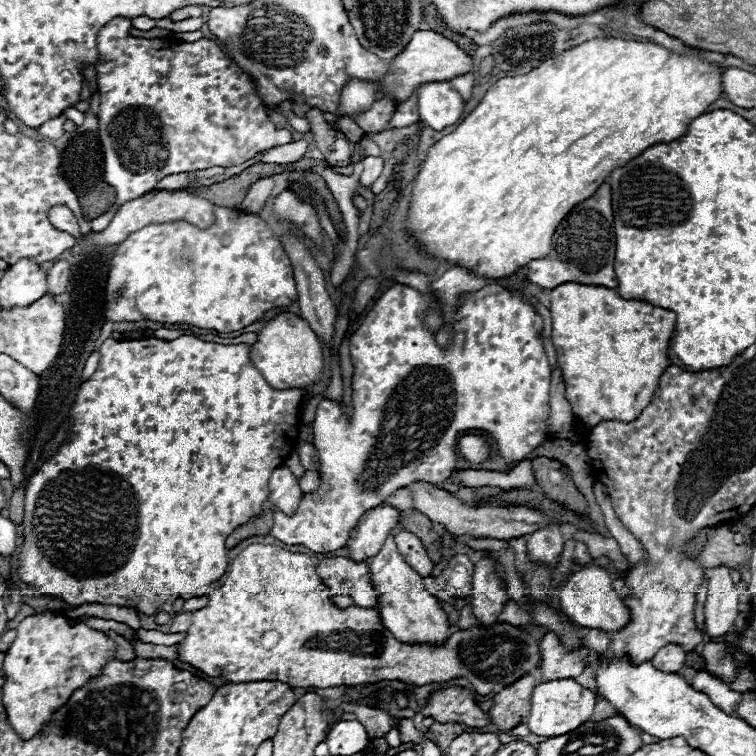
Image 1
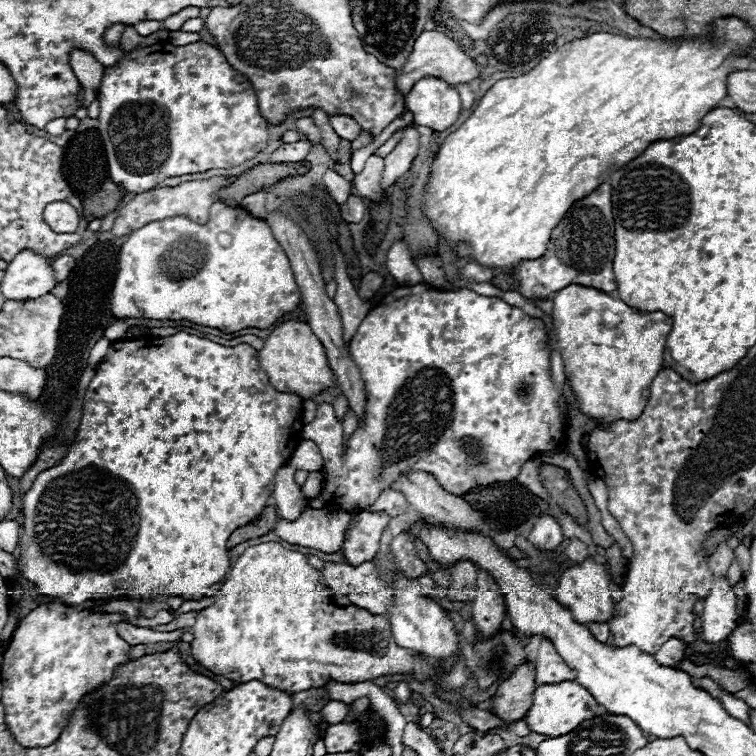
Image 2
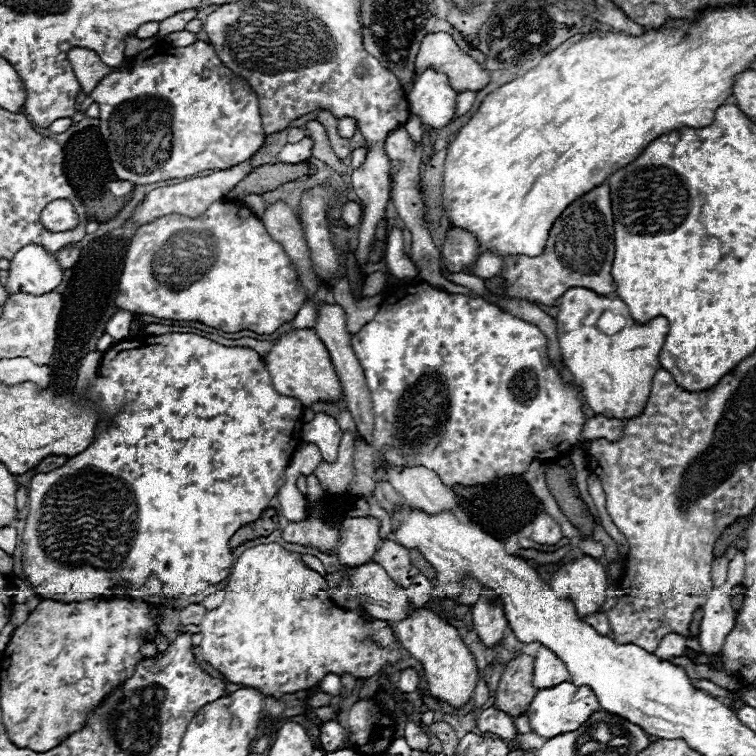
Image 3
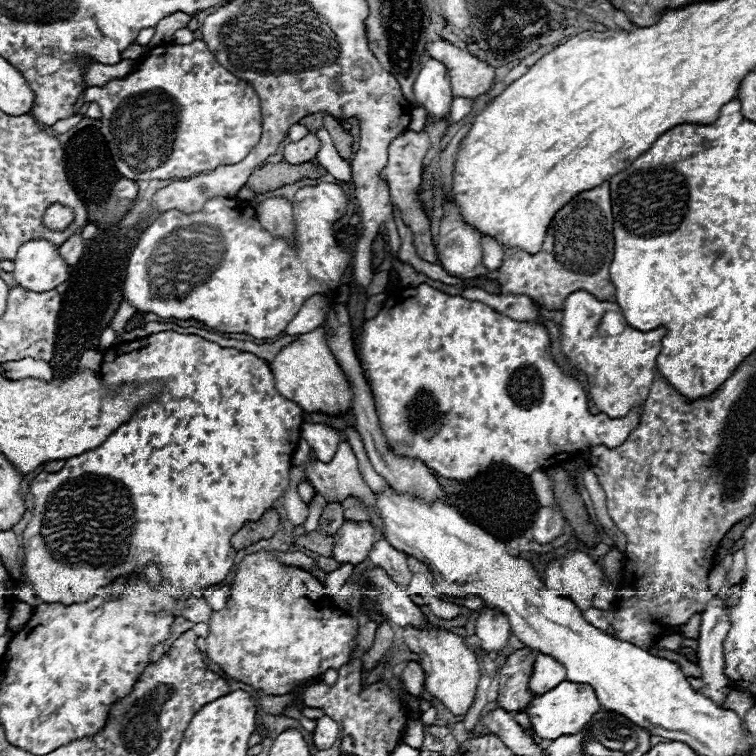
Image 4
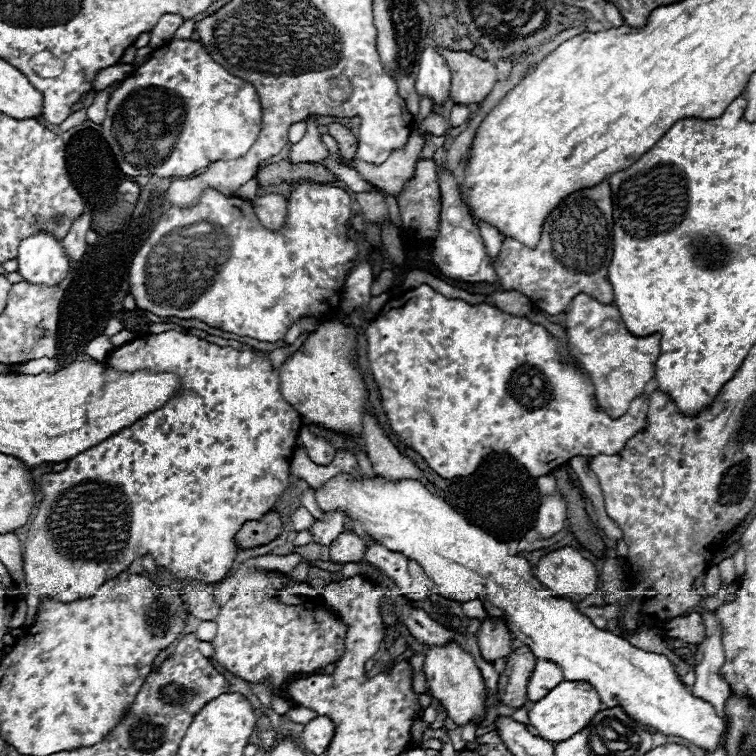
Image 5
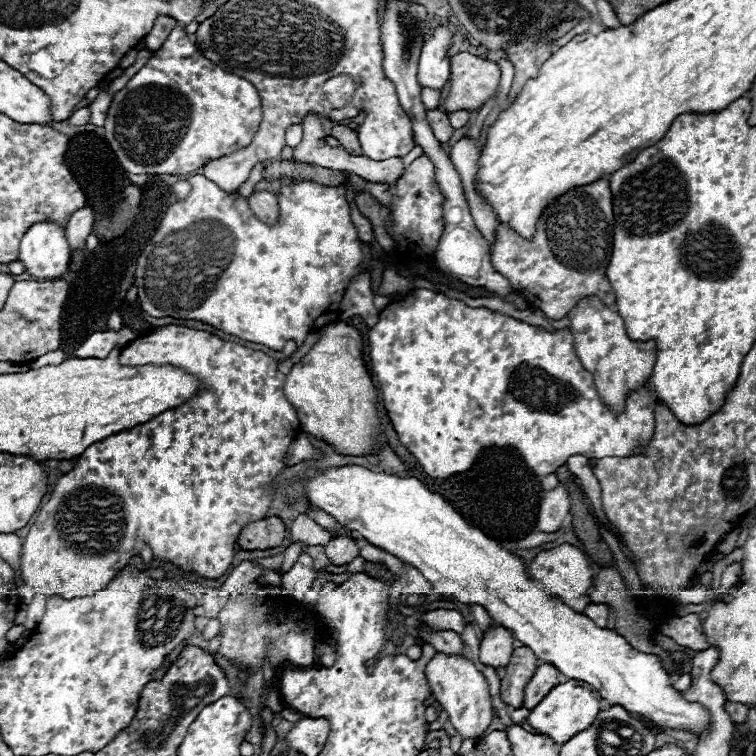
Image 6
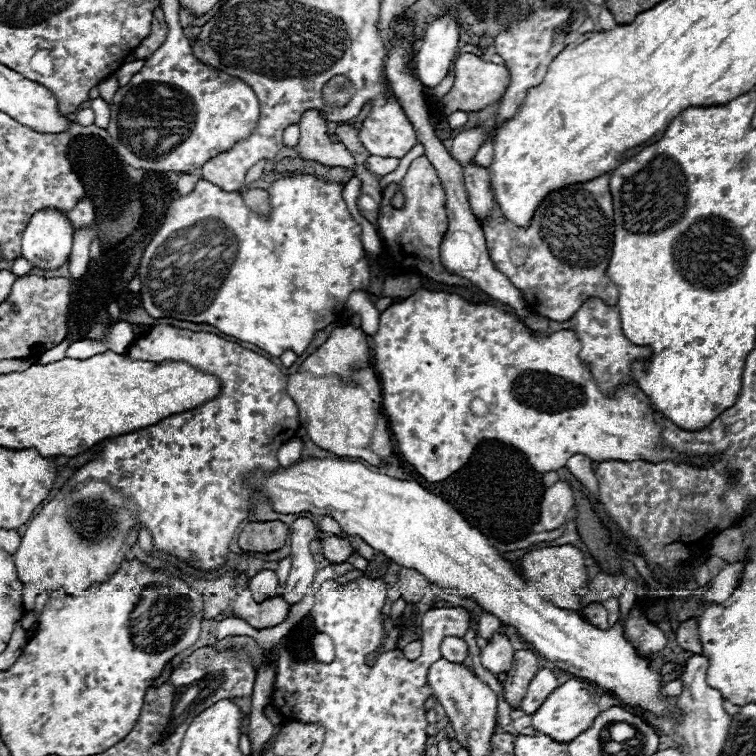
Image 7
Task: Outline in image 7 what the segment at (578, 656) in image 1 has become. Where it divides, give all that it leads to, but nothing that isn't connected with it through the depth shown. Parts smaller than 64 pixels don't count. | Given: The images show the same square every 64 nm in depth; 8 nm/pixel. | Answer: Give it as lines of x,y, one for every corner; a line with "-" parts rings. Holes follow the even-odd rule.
540,668
540,670
536,672
536,676
532,678
532,682
528,684
528,690
526,690
524,700
520,702
520,708
522,708
526,714
536,712
536,708
540,708
540,704
546,700
546,696
548,696
556,686
558,686
558,680
556,680
554,670
550,670
550,668

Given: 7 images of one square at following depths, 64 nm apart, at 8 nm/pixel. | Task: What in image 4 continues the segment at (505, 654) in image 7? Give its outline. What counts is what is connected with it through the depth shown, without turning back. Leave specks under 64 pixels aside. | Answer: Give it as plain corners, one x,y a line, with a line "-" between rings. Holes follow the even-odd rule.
484,606
482,610
478,610
476,636
480,638
482,650
500,652
506,646
508,636
510,636
510,626
508,626
506,616
502,612
496,612
494,608

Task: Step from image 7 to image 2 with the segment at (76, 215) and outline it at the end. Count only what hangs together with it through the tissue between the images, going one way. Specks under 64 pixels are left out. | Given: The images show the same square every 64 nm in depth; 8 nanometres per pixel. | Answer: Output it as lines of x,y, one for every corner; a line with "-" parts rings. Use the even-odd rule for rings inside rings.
58,256
58,258
54,258
54,264
52,264
52,268
54,268
54,276
56,276
56,284
60,284
64,278
68,278
68,274
70,274
70,270
74,268
74,258
72,256

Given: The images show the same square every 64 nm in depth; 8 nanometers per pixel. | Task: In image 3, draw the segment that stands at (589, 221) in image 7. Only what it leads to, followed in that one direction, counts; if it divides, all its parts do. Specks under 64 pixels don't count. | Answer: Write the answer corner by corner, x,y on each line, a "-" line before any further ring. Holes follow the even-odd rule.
608,184
596,186
588,194
576,198
554,222
550,230
544,254
536,258
512,256
504,262
504,280
508,282
506,294
514,298
524,298
528,302
556,306
556,300
572,286
594,290
602,296
616,292
612,280
612,260
614,260
614,220
610,204

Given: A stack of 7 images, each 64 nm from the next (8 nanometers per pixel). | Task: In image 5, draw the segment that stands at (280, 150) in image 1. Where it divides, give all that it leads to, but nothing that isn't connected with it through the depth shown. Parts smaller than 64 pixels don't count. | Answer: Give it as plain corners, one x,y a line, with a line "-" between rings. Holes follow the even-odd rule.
308,122
308,128
306,128
306,134
304,138
298,142
298,144
292,144
290,146
290,154
288,154
288,160
294,160
296,164
298,162
304,162
304,160
312,160
312,162
322,162
322,158
328,154
326,146
322,144
320,140
320,130
314,122

